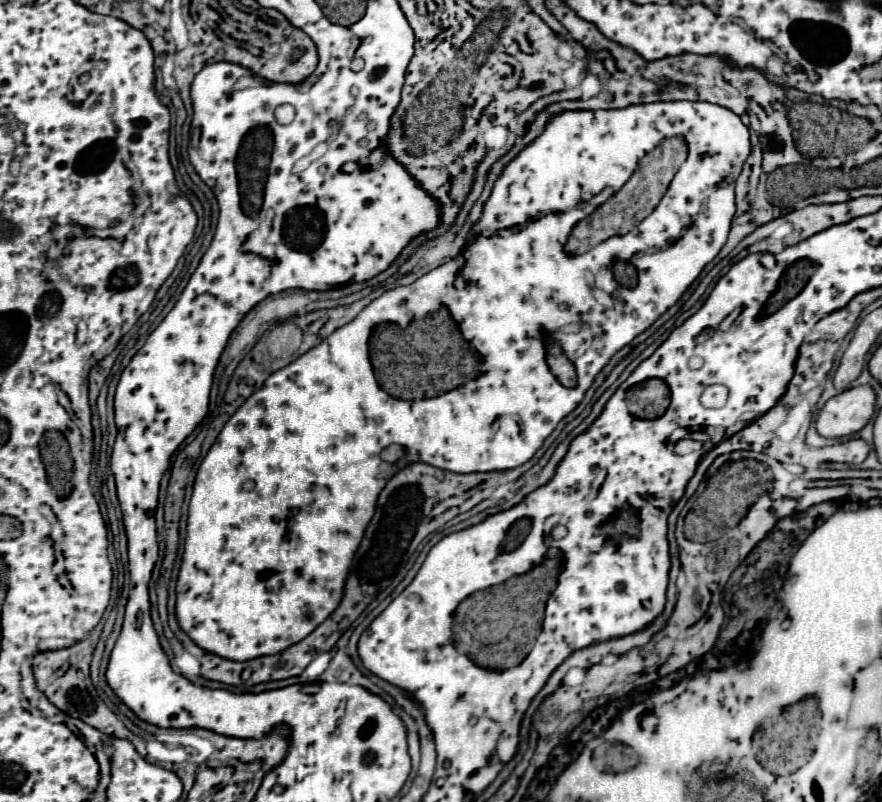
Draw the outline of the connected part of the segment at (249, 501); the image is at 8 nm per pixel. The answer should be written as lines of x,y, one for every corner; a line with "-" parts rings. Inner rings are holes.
659,101
659,103
647,103
647,105
629,105
625,109
611,109
611,111
565,111
561,115
555,115
547,123
543,135
537,137
531,145
527,145
503,169
503,175
495,181
493,193
485,203
481,221
473,227
473,231
469,235
467,255
461,253
457,259
451,259
449,263
429,271
427,275
423,275
421,279
417,279
415,283
411,283
407,287
395,287
391,291
385,291
381,297
371,301
351,323
347,323
345,327
339,327
335,333
331,333
327,339
323,339
317,347
309,349
299,359
289,363
287,367
283,367
283,369
275,371
273,375
269,375
265,385
259,391
255,391
235,411
235,415
225,423
225,427
221,429
217,441
213,443
213,447
209,449
207,457
203,459
203,463
201,463
201,467
197,471
195,485
193,485
193,495
191,495
191,501
189,501
187,537
185,537
185,551
183,551
183,561
181,561
179,581
177,581
177,607
175,607
177,609
177,621
179,621
181,629
201,649
205,649
209,653
215,653
215,655
219,655
223,659
231,659
231,661
249,661
249,659
255,659
255,657
281,653
283,649
291,647
293,643
299,643
301,639
305,639
315,627
319,627
339,607
339,603
343,599
343,591
345,591
343,587
345,587
345,581
347,581
347,575
349,575
349,567
351,567
353,555
355,555
355,551
357,551
357,547
359,547
359,543
363,539
363,533
365,533
365,527
369,525
369,519
373,519
373,511
377,507
377,495
383,491
385,483
391,479
391,475
385,475
385,465
379,459
379,453
385,447
393,445
393,443
405,445
405,449
407,449
405,465
421,461
421,463
433,465
433,467
439,467
439,469
447,469
447,471
455,471
455,473
505,471
505,469
511,469
511,467
517,467
517,465
523,465
525,461
529,461
535,455
535,451
543,445
545,437
551,435
551,431
557,427
557,423
581,403
581,399
583,399
585,391
589,389
591,381
607,365
607,361
613,357
613,353
619,351
621,347
625,347
627,343
631,343
661,313
665,313
671,305
675,305
677,299
687,291
687,287
699,277
703,267
709,261
713,261
715,255
721,251
721,247
727,241
731,219
735,215
735,179
739,177
739,173
743,169
743,163
747,161
749,153
751,153
749,129
741,121
741,117
735,115
733,111
721,107
721,105
713,105
713,103
707,103
707,101
673,101
673,103
-
669,137
681,137
687,143
689,151
687,151
687,159
685,159
683,167
677,171
673,183
669,183
669,189
667,189
665,197
659,201
659,205
655,207
653,215
645,217
643,223
633,227
627,235
609,237
607,241
603,241
601,245
597,245
595,249
591,249
589,253
585,253
581,257
565,257
565,251
563,251
565,237
571,233
573,225
579,219
585,219
587,215
591,215
601,203
605,203
615,191
619,191
619,187
625,185
625,181
631,177
633,169
637,169
639,159
645,153
649,153
651,149
655,149
663,139
669,139
-
441,307
449,309
451,317
459,325
459,331
461,331
463,339
483,359
481,361
483,367
479,367
479,377
467,381
463,387
451,389
451,391
447,391
447,393
443,393
439,397
433,397
433,399
401,401
401,399
391,397
377,383
369,356
370,336
381,323
395,323
400,324
401,327
407,327
414,320
414,315
427,315
430,311
439,311
-
501,313
519,313
517,323
511,329
505,327
503,333
501,333
-
582,321
583,329
578,330
575,326
576,324
582,324
-
543,333
549,333
551,335
551,343
555,343
557,347
563,347
565,355
573,361
573,365
577,369
577,379
579,379
577,387
573,387
573,389
559,387
559,381
551,375
551,371
549,371
549,367
545,363
-
247,481
255,481
255,489
253,491
245,491
243,489
243,485

